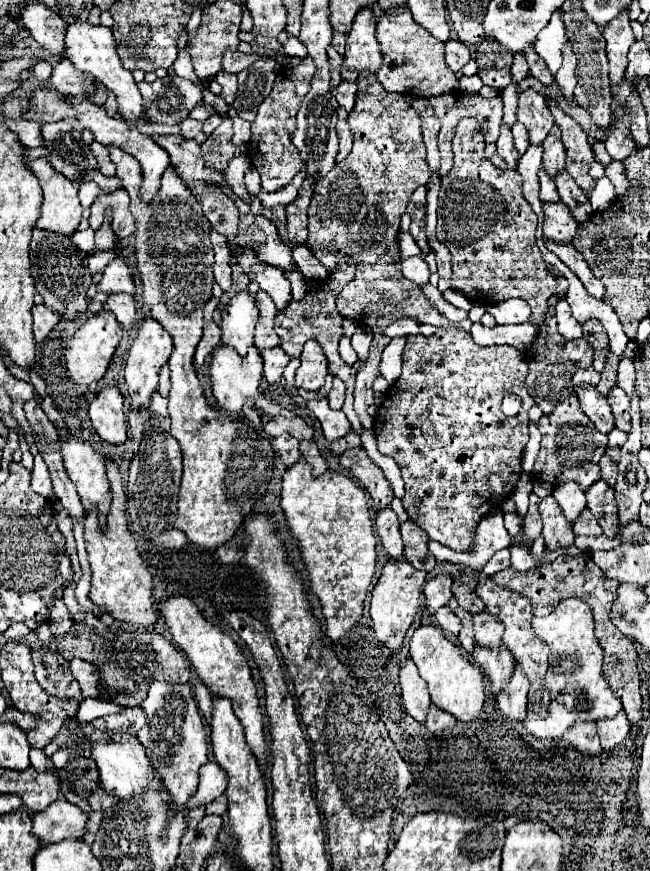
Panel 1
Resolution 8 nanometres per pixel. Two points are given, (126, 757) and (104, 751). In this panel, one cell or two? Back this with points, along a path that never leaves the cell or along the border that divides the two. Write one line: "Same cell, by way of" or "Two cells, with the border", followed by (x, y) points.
Same cell, by way of (115, 759)

